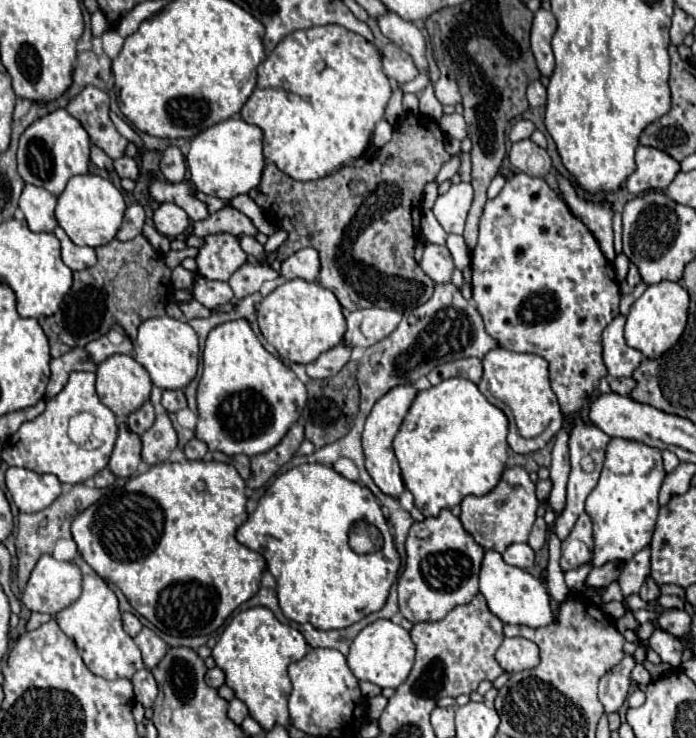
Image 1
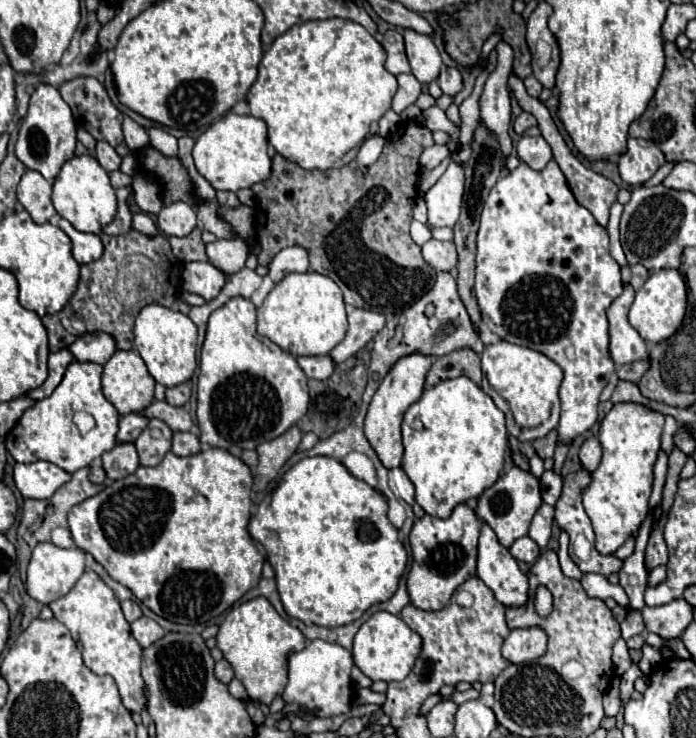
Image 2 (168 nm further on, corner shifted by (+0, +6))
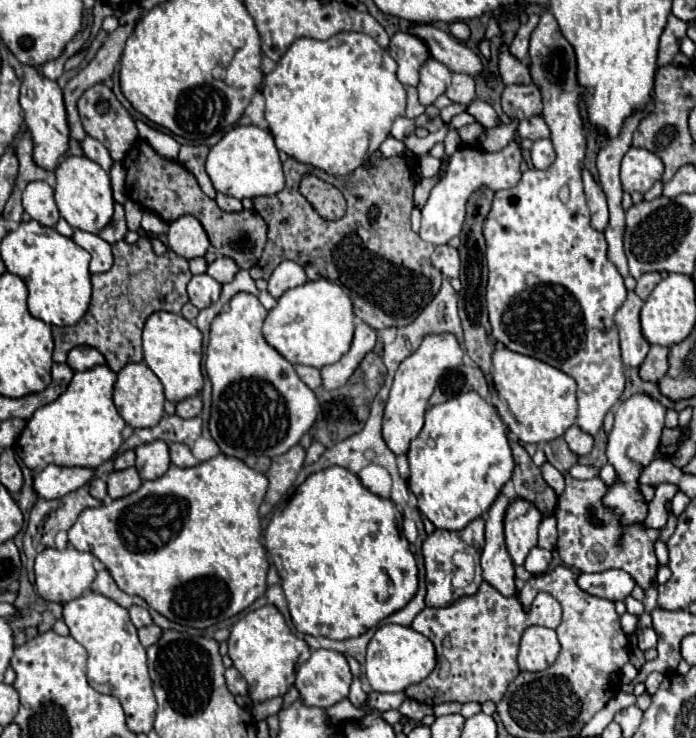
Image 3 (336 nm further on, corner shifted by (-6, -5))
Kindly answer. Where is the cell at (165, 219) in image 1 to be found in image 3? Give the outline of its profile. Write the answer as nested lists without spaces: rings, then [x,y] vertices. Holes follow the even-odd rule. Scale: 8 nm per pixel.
[[[180,216],[170,224],[168,246],[178,256],[190,260],[196,256],[204,256],[210,242],[202,224],[194,216]]]

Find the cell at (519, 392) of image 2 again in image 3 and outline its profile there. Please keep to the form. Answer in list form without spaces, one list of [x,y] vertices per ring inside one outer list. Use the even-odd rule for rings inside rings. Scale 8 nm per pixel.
[[[498,348],[492,356],[492,380],[492,403],[520,443],[550,442],[576,422],[576,382],[558,368],[508,348]]]

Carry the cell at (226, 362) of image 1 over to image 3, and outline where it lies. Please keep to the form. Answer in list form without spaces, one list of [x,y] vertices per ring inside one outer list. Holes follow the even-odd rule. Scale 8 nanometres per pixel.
[[[240,292],[210,326],[206,372],[212,382],[212,412],[208,430],[220,452],[244,460],[246,456],[280,456],[312,428],[318,414],[314,392],[296,376],[294,366],[262,336],[266,308],[256,296]]]

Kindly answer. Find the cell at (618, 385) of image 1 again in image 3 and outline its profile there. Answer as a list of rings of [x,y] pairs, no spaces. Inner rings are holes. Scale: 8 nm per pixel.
[[[650,346],[650,352],[648,352],[648,358],[644,360],[644,364],[640,366],[640,378],[646,380],[646,382],[658,382],[666,370],[668,370],[668,362],[666,362],[666,356],[668,356],[668,348],[664,346]]]

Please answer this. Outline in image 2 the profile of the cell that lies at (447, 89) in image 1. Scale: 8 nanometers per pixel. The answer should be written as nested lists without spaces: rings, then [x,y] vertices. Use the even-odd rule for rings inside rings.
[[[444,67],[444,69],[440,71],[438,85],[440,85],[440,89],[444,91],[444,95],[454,97],[456,93],[462,91],[462,73],[460,73],[456,67]]]

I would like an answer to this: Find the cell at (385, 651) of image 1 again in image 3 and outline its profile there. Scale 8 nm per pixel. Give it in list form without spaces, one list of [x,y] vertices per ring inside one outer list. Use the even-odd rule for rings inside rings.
[[[384,624],[376,630],[368,644],[366,652],[366,680],[376,692],[402,692],[412,684],[422,682],[436,666],[434,646],[432,642],[422,636],[420,632],[414,632],[410,626],[398,626],[398,624]]]

